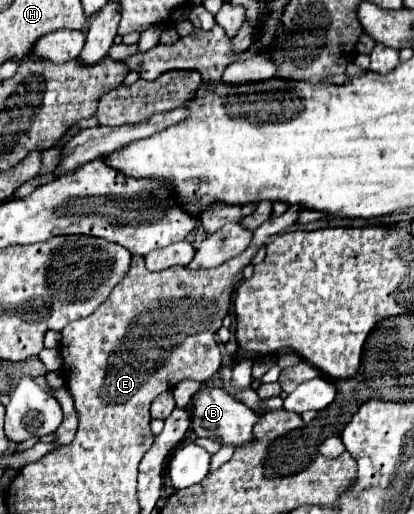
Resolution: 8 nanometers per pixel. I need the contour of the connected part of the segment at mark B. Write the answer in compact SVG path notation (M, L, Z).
M202 387L192 397L192 429L198 437L220 439L220 445L230 445L238 449L248 441L252 441L252 427L256 425L256 421L258 415L250 407L232 399L224 389Z

